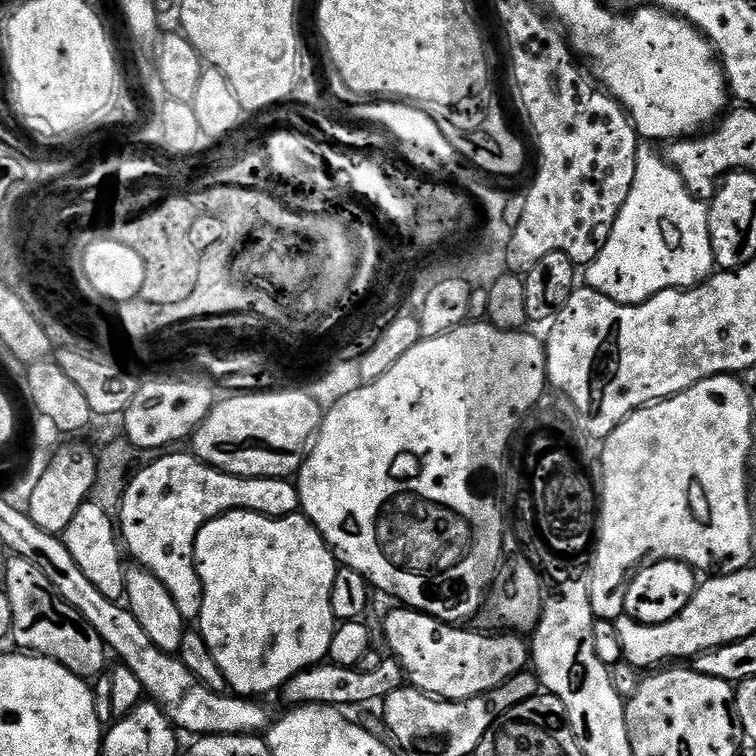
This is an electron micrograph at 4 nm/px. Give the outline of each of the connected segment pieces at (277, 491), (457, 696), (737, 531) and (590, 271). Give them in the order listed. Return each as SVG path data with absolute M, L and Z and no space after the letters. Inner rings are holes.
M185 452L164 456L161 460L146 465L140 473L136 472L129 479L120 506L118 532L127 555L129 552L139 567L154 574L154 578L158 578L158 582L162 582L162 586L170 590L170 598L174 598L174 606L178 606L186 622L196 622L199 621L202 610L202 582L196 569L196 539L202 526L206 526L206 522L223 516L226 512L237 510L263 512L266 516L294 516L300 512L300 495L291 479L231 476L229 472L219 472L217 468L211 468L203 460L196 459L195 455Z
M396 606L384 620L384 636L392 651L389 653L402 666L407 683L438 700L469 700L484 696L529 667L530 644L523 635L511 630L499 634L484 632L471 632L468 626L446 624L415 608L403 606Z
M729 374L726 376L711 376L702 382L698 382L694 386L690 386L690 390L682 390L677 396L671 396L669 400L657 400L654 404L649 404L647 408L640 408L636 412L629 414L625 420L618 427L612 431L609 436L603 437L602 444L604 449L600 452L600 476L604 479L604 488L602 484L602 491L598 496L598 531L594 541L594 547L591 549L592 555L592 569L586 572L586 577L589 584L589 598L590 606L593 607L593 614L596 620L610 620L615 621L619 616L625 615L624 603L626 602L627 588L631 586L632 579L640 572L645 565L657 563L660 560L677 560L680 563L688 564L689 567L695 569L697 573L703 574L719 574L725 576L731 572L737 572L743 568L749 567L753 563L752 560L752 516L754 516L754 509L748 505L748 458L753 455L754 448L752 448L752 396L753 393L746 387L743 379L737 378L735 375Z
M641 147L640 152L636 156L636 165L634 166L634 186L630 186L630 194L626 194L626 202L622 202L622 210L618 210L618 218L614 222L614 226L610 230L610 238L606 242L606 246L602 246L602 250L593 260L586 265L582 272L582 280L585 285L594 290L598 290L598 294L606 294L606 298L610 298L619 304L641 304L649 300L654 294L665 292L671 288L695 288L697 284L703 284L709 276L713 275L716 259L712 253L712 243L710 242L710 230L708 229L708 204L703 200L699 200L690 189L682 182L682 178L678 174L678 170L674 170L668 165L667 159L663 155L660 156L656 152L651 152L651 147Z

